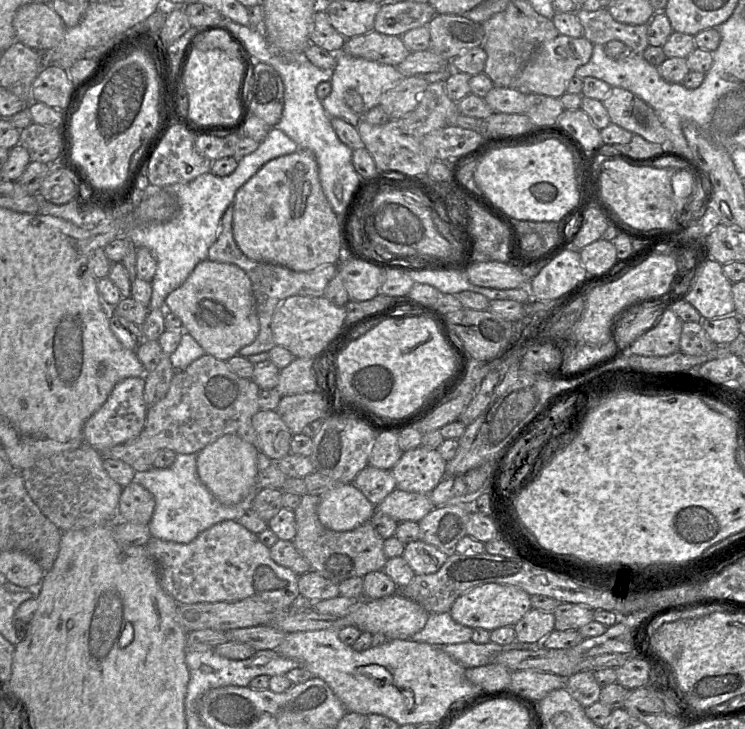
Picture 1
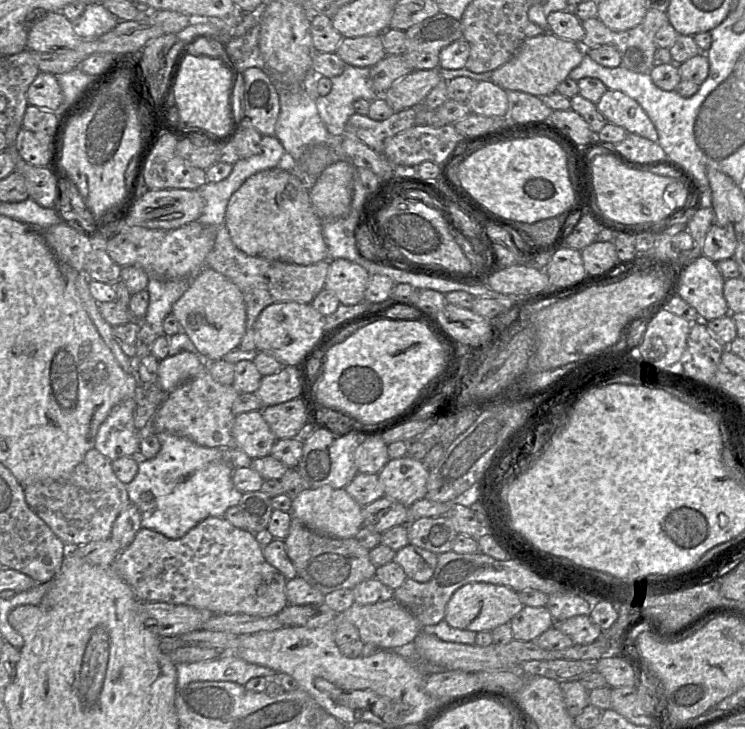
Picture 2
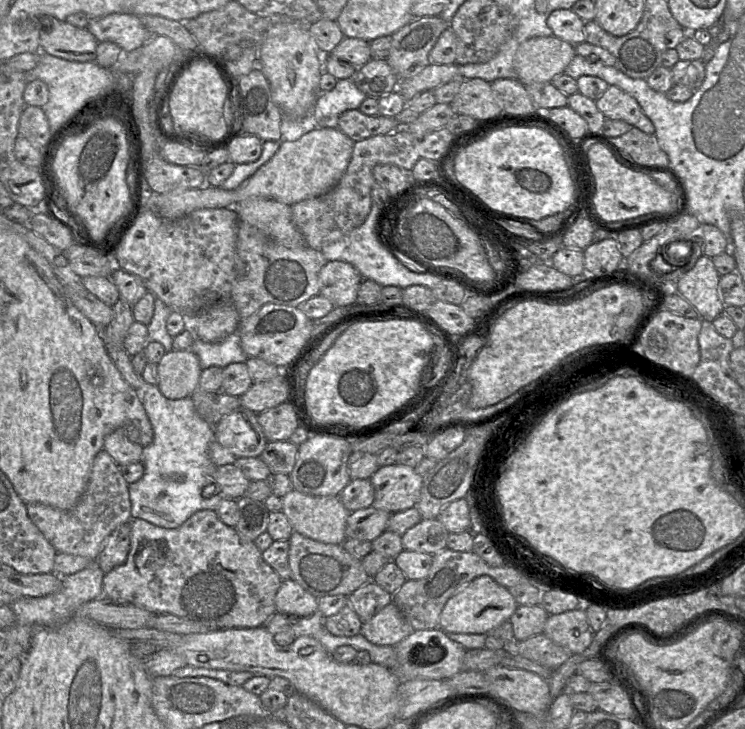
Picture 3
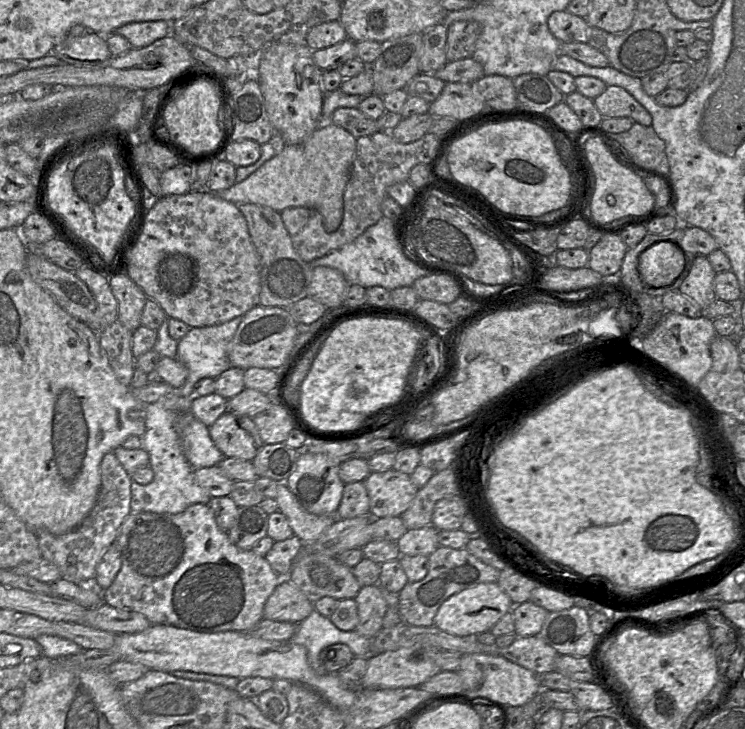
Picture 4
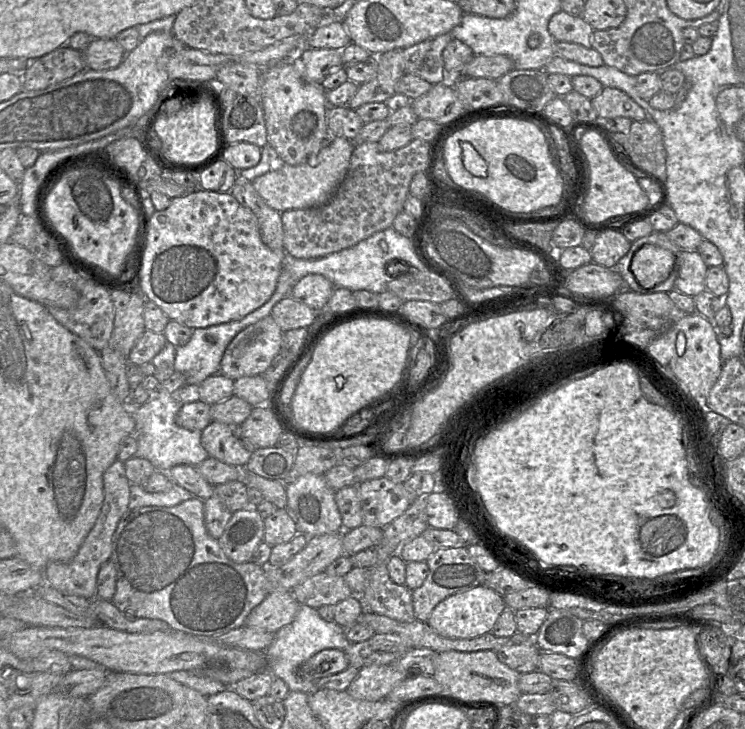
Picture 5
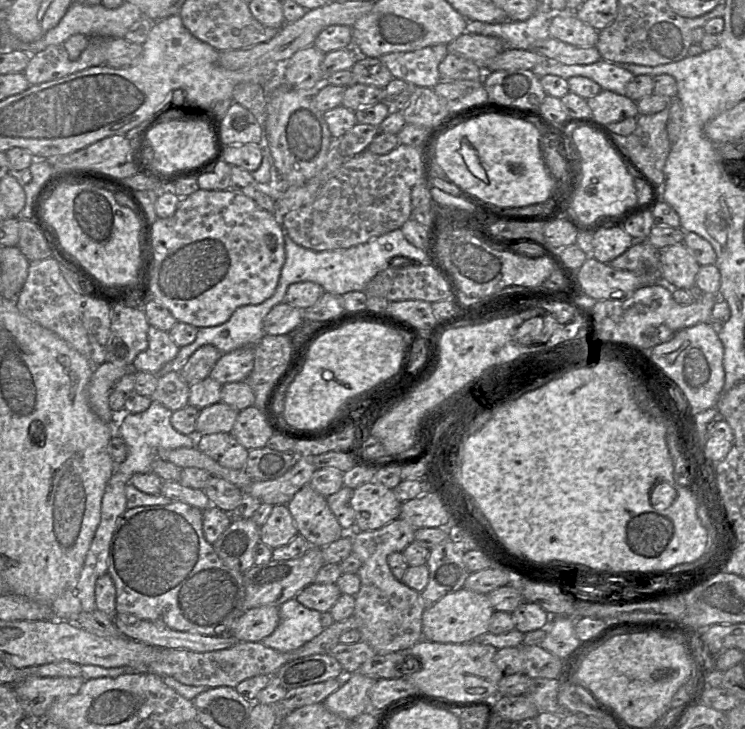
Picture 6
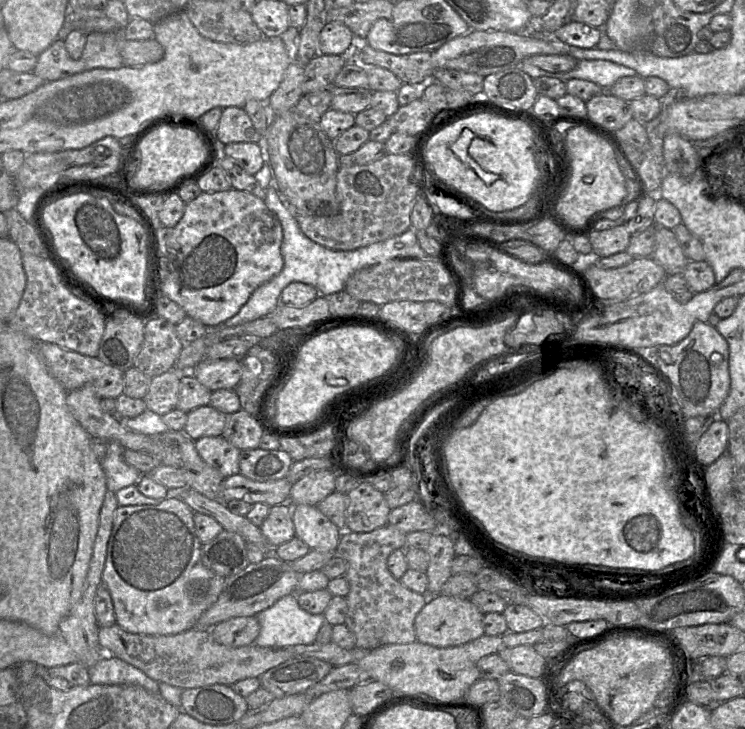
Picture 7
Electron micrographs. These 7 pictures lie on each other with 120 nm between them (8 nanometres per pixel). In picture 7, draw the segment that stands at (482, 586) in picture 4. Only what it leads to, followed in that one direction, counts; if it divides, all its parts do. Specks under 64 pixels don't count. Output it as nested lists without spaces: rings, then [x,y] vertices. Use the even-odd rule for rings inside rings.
[[[439,594],[429,596],[414,621],[416,640],[435,647],[453,647],[484,635],[484,614],[469,598],[455,598]]]

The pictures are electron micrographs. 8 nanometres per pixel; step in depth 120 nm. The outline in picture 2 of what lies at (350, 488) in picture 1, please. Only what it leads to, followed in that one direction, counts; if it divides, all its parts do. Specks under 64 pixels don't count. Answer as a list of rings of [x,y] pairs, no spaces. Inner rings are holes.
[[[322,486],[307,489],[292,499],[290,514],[313,532],[338,539],[353,538],[363,527],[363,507],[345,490]]]

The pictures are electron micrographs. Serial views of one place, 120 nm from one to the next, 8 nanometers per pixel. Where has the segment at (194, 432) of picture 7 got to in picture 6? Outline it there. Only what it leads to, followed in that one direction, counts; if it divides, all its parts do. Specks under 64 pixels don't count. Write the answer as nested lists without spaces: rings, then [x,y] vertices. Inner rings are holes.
[[[221,401],[200,409],[196,420],[196,436],[218,432],[230,433],[238,412]]]

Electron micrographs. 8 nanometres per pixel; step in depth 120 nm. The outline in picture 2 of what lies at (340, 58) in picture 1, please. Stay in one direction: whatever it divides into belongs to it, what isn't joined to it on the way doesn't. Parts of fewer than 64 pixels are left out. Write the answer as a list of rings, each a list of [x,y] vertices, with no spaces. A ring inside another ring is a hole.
[[[346,64],[343,73],[330,80],[332,84],[331,91],[326,96],[315,98],[316,108],[327,131],[333,137],[342,137],[348,119],[354,114],[354,102],[360,99],[372,102],[378,97],[378,94],[373,87],[370,68],[368,67],[360,68]]]

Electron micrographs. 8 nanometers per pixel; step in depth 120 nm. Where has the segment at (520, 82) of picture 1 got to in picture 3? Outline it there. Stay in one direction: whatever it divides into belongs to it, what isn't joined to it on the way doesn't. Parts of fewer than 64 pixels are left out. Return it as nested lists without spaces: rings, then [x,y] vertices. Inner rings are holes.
[[[554,35],[547,37],[532,37],[521,43],[514,57],[516,79],[524,86],[532,83],[551,82],[551,80],[564,73],[565,68],[576,55],[575,46],[565,42]]]

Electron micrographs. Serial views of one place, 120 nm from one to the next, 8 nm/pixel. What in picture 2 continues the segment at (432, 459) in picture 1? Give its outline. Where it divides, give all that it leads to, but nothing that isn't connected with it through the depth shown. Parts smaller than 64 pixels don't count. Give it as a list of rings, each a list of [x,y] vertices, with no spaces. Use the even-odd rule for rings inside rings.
[[[409,456],[390,459],[378,473],[386,497],[407,507],[426,497],[430,470]]]

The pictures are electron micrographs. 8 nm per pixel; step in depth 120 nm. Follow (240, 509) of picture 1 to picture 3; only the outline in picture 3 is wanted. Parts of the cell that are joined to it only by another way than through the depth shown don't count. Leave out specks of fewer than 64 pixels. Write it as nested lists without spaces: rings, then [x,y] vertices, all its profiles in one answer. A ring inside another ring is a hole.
[[[152,384],[141,386],[136,392],[152,425],[154,437],[150,445],[143,447],[141,463],[144,465],[144,475],[128,486],[131,519],[143,519],[158,527],[174,529],[197,511],[206,509],[216,511],[224,497],[215,481],[217,466],[209,457],[209,445],[216,441],[214,426],[199,416],[190,396],[168,399],[157,385]]]

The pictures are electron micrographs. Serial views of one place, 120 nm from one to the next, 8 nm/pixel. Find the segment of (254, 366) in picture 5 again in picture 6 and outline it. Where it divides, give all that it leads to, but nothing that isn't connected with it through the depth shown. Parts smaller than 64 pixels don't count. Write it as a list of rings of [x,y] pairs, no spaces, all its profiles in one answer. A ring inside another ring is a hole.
[[[244,346],[223,353],[211,370],[209,377],[221,384],[244,381],[254,367],[254,346]]]

